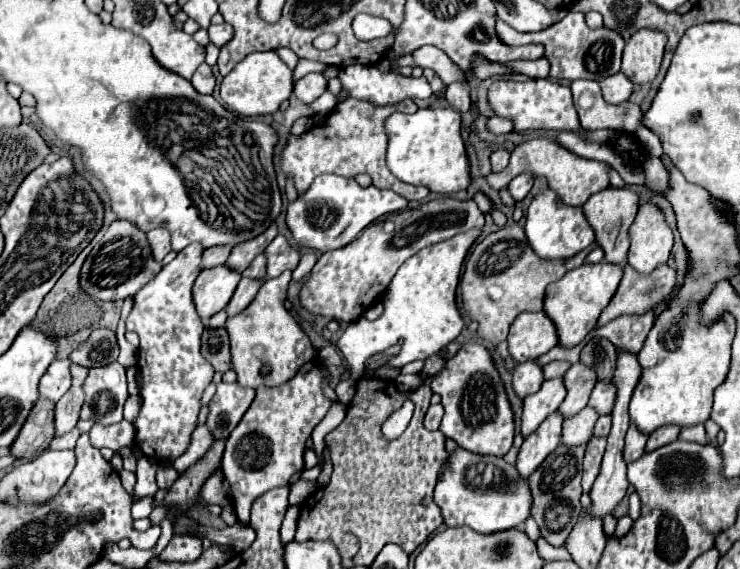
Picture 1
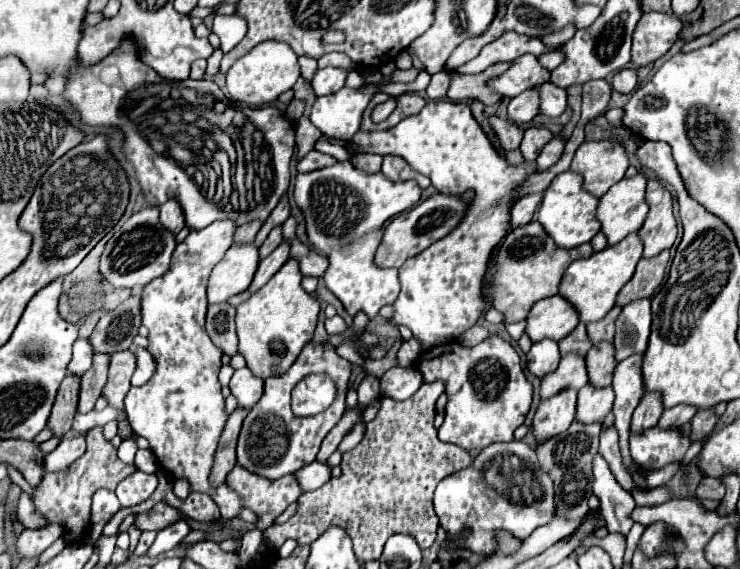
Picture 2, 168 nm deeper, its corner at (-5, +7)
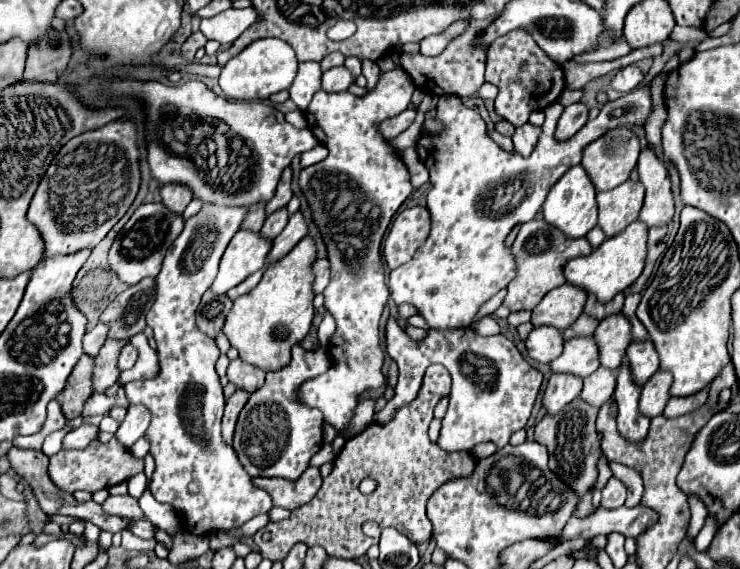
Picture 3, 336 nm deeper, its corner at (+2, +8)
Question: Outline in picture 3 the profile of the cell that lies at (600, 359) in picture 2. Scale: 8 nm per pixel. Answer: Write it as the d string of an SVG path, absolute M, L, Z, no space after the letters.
M619 310L617 314L611 314L603 318L595 330L595 338L599 342L599 354L601 354L601 366L605 368L619 368L619 364L625 358L627 346L633 342L631 336L631 322Z

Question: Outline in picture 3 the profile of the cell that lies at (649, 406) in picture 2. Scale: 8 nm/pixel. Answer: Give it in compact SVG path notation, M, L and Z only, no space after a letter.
M657 370L645 382L643 392L641 392L641 400L639 400L639 408L645 412L645 416L653 418L653 416L663 414L663 410L671 398L671 394L669 394L671 382L673 382L673 376L667 370Z

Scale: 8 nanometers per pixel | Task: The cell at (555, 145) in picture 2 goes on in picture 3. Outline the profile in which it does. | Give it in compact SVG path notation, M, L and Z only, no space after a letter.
M571 104L565 108L565 112L559 118L557 124L557 138L571 138L575 132L579 132L589 116L589 108L585 104Z

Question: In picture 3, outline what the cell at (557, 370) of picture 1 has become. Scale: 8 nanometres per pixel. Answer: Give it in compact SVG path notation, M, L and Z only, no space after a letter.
M581 314L575 324L571 324L567 330L563 330L563 338L571 340L571 338L577 338L577 336L589 336L589 334L595 332L597 324L599 324L597 318L589 316L589 314Z

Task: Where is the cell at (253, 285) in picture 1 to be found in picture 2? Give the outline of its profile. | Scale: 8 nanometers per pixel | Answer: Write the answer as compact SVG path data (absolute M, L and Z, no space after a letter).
M282 241L282 243L274 249L274 253L270 253L266 259L260 261L260 265L258 265L258 269L256 269L256 275L254 275L248 291L250 291L250 293L256 293L260 287L264 287L264 285L270 281L270 277L286 263L286 259L288 259L288 243Z

